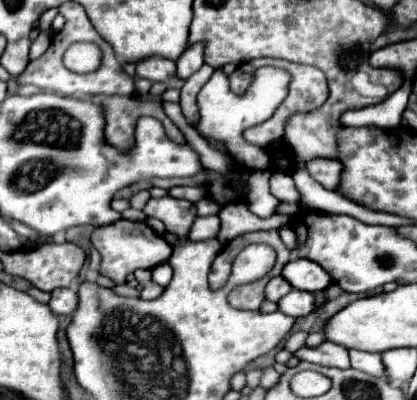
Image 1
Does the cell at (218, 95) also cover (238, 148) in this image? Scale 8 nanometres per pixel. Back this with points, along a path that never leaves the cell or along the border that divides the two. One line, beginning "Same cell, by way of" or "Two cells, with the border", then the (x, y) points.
Same cell, by way of (228, 122)

